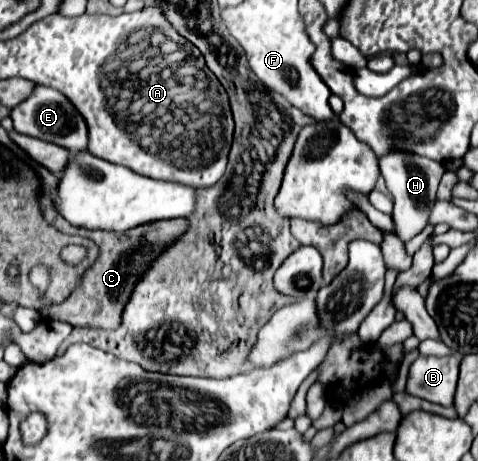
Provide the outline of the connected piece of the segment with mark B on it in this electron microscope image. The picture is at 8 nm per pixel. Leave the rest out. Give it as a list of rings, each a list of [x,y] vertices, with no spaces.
[[[418,355],[408,369],[406,393],[450,407],[454,401],[460,359],[454,355]]]

